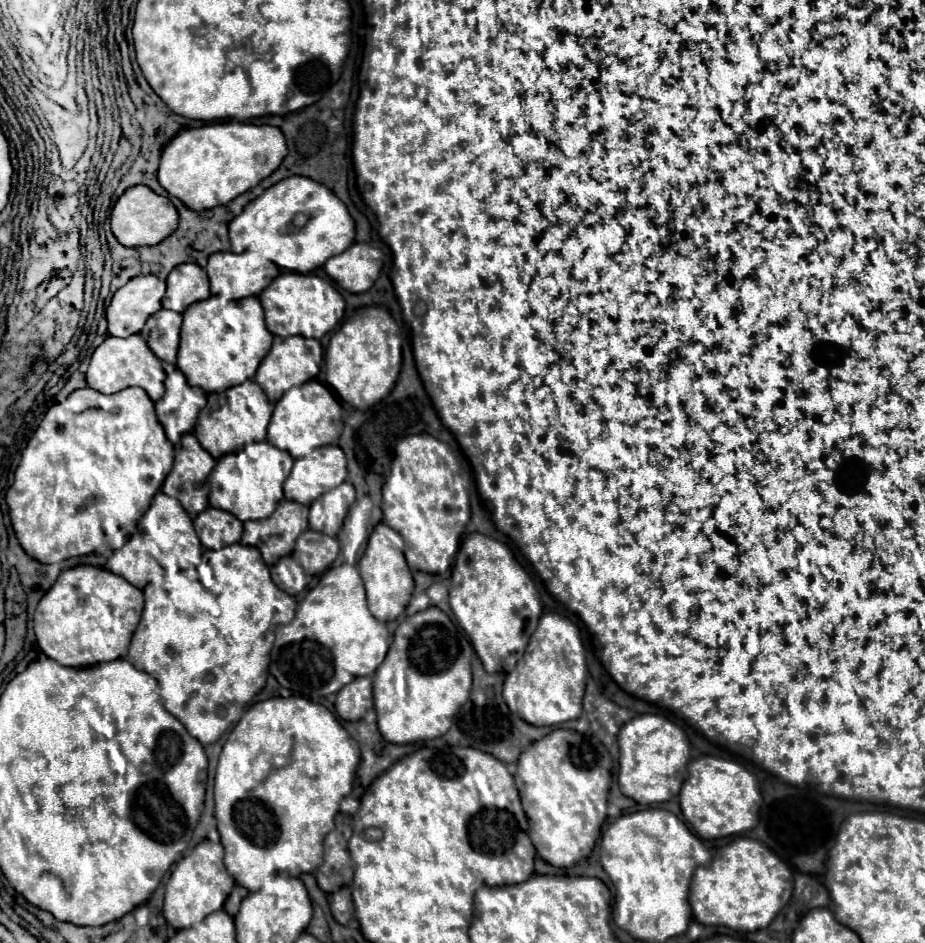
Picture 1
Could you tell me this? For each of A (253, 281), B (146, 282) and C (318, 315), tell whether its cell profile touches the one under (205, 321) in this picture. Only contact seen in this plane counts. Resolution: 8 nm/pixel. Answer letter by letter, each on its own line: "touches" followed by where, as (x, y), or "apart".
A: touches (234, 299)
B: apart
C: touches (264, 317)

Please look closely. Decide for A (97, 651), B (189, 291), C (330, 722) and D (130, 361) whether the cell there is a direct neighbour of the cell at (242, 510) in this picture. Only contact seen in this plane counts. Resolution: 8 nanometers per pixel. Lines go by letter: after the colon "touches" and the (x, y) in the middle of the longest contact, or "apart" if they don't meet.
A: apart
B: apart
C: apart
D: apart

